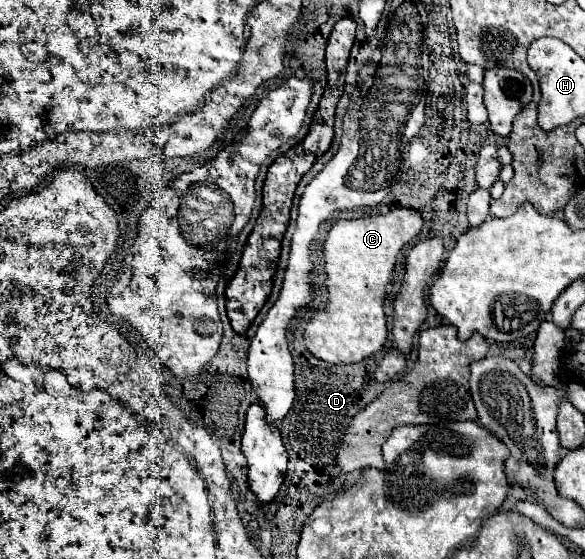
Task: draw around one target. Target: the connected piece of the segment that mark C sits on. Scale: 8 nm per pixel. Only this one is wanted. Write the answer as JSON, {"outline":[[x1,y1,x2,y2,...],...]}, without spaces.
{"outline":[[398,207,386,215,338,221,324,241,328,305,306,325,308,351,328,363,358,363,386,343,384,297,398,251,420,235,424,219,416,209]]}

